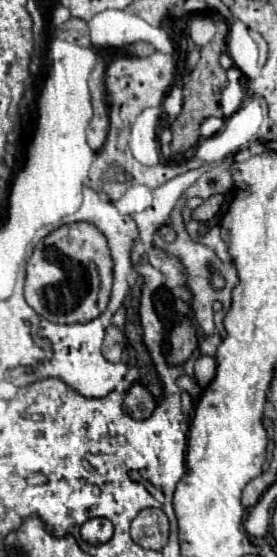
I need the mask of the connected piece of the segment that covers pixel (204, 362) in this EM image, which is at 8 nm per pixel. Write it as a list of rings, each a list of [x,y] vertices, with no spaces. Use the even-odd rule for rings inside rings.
[[[199,356],[197,362],[195,362],[195,380],[201,388],[207,388],[209,382],[213,380],[215,376],[215,370],[217,370],[217,364],[215,364],[215,358],[211,356]]]

